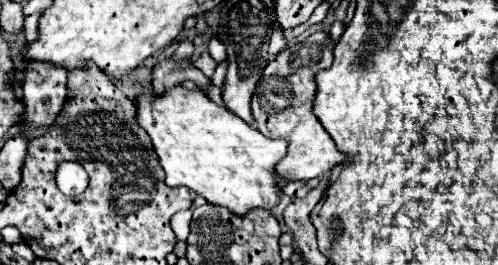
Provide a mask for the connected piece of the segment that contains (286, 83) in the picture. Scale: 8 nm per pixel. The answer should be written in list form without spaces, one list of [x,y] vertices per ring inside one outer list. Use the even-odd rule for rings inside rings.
[[[324,31],[316,32],[308,39],[309,41],[303,43],[289,43],[283,51],[277,53],[273,61],[267,63],[251,101],[257,129],[265,137],[283,137],[289,141],[287,155],[275,167],[277,173],[287,181],[309,181],[321,177],[333,165],[345,159],[345,155],[337,151],[333,139],[311,111],[315,97],[315,73],[331,65],[333,43],[327,41],[315,49],[315,44],[330,40],[329,33]],[[271,93],[277,93],[277,99],[263,99],[263,95],[271,95]]]

